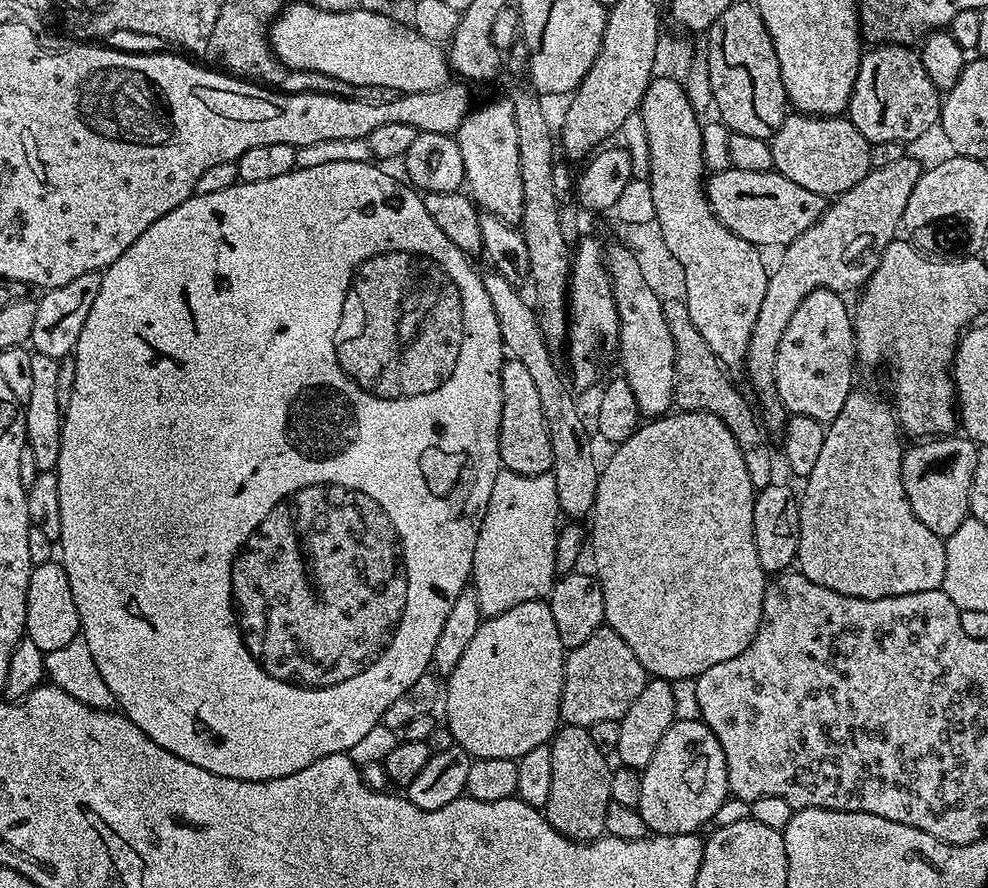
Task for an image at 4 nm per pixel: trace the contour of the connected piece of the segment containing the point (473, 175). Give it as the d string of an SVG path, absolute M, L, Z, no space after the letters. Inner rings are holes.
M511 99L492 100L473 107L454 134L464 159L464 178L472 200L483 211L509 222L522 218L522 179L518 162L517 127Z

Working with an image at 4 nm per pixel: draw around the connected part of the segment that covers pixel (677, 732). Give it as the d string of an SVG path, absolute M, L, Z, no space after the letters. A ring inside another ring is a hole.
M701 719L674 721L670 730L662 734L662 742L658 742L654 758L650 758L640 777L642 822L646 822L649 833L657 836L699 833L699 828L716 816L718 808L730 796L722 746L718 746L718 738L714 738Z

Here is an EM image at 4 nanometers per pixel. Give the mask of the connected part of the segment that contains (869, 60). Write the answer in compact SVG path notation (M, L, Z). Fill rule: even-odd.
M878 44L860 57L858 78L846 109L847 119L872 144L913 142L940 119L942 92L930 82L919 51L906 44Z

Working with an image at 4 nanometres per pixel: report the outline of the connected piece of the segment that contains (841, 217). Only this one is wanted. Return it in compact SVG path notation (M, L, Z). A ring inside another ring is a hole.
M908 154L898 158L898 162L890 166L873 168L866 174L866 178L862 178L862 182L858 182L858 186L850 186L850 190L835 197L818 220L808 230L798 234L798 238L794 238L794 242L790 242L779 253L780 261L776 268L774 264L768 274L766 294L762 297L758 316L754 318L754 330L750 334L742 365L742 372L748 375L754 400L756 395L758 419L769 437L783 437L784 425L790 415L778 398L774 378L778 342L782 342L782 330L786 330L790 314L794 314L802 298L806 298L806 294L810 294L815 288L848 294L851 288L859 289L867 283L873 270L880 264L880 256L886 246L897 239L906 202L921 171L919 160Z

